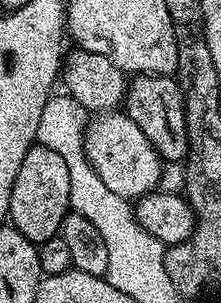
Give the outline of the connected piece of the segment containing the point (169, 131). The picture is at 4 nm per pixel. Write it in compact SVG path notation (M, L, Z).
M133 75L128 81L128 91L124 94L122 108L131 120L138 122L138 130L142 130L142 134L146 134L146 138L154 146L161 161L187 161L189 146L186 110L184 109L184 89L181 81L175 75Z

